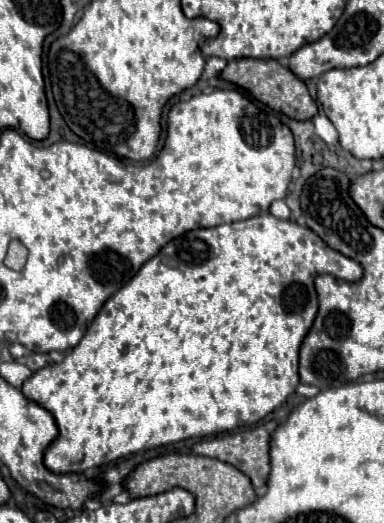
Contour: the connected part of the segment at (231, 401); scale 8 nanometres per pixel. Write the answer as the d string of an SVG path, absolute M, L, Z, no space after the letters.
M258 214L242 222L232 222L232 224L222 224L214 228L198 228L192 232L186 232L184 236L174 238L168 242L154 258L150 258L138 274L122 286L110 300L104 302L100 308L100 314L92 320L88 326L84 338L74 346L72 350L66 352L64 360L60 364L48 364L40 370L36 370L22 386L22 392L26 398L38 402L42 408L46 408L58 426L58 436L56 440L46 448L44 452L44 466L54 472L54 474L68 474L68 472L86 472L92 468L106 466L108 462L114 462L118 458L124 458L128 454L140 452L140 450L150 450L162 444L172 444L180 442L186 438L204 438L210 434L220 434L220 432L230 432L240 426L250 426L262 420L266 414L270 414L274 408L278 408L300 384L298 378L298 350L308 334L318 302L316 302L316 292L314 292L314 278L318 274L330 274L334 278L346 280L346 282L356 282L362 278L362 266L356 260L346 258L344 254L332 250L320 236L316 236L310 228L298 226L292 220L280 220L274 218L272 214Z

